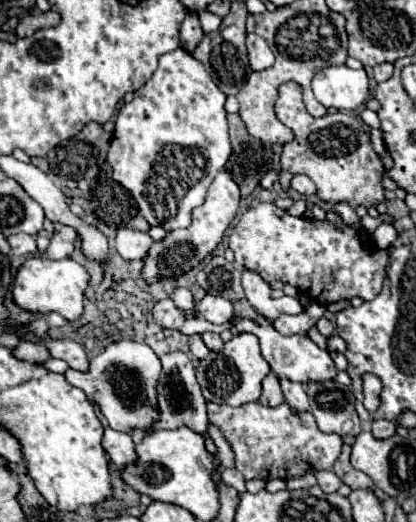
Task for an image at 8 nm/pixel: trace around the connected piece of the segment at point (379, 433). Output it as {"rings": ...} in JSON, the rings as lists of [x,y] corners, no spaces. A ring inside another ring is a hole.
{"rings":[[[385,419],[373,421],[373,437],[375,439],[389,439],[395,435],[395,431],[397,431],[397,425],[393,421],[385,421]]]}

